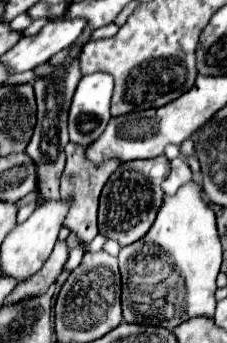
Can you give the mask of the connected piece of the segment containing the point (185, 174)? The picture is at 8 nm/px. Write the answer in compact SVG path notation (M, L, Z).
M178 156L178 158L174 158L174 160L170 162L170 176L164 180L162 190L164 190L168 196L174 196L174 192L178 192L178 188L180 188L182 184L188 184L188 182L192 182L192 180L194 180L194 176L192 176L192 170L190 170L188 162L186 162L182 156Z

